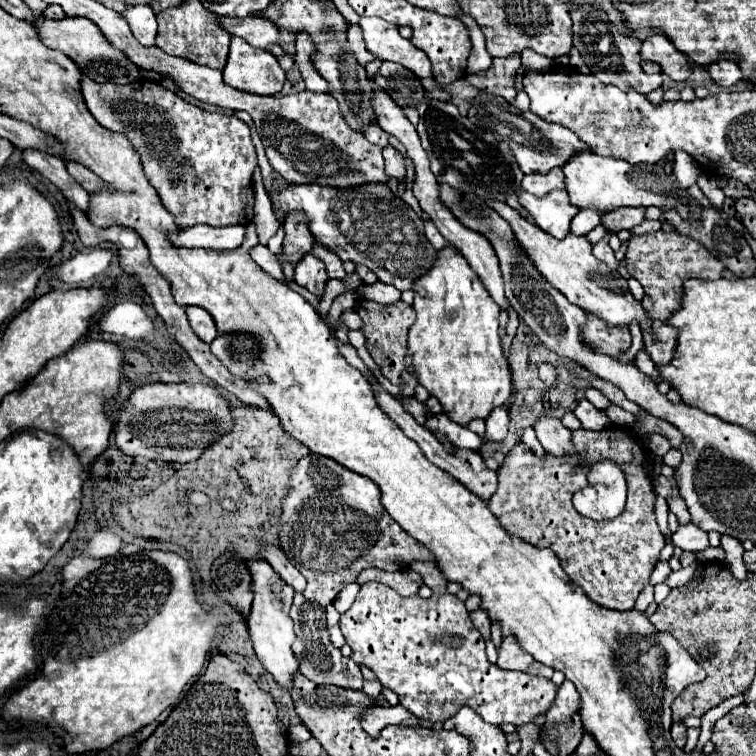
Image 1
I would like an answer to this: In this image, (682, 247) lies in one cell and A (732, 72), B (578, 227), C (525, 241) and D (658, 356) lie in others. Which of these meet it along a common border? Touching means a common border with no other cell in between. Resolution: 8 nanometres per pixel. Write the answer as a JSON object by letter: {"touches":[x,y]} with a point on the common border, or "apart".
{"A":"apart","B":"apart","C":{"touches":[645,310]},"D":{"touches":[659,320]}}

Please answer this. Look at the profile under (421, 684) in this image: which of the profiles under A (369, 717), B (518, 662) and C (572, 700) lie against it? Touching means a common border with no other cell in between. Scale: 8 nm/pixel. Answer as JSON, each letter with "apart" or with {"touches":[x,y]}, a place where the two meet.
{"A":{"touches":[406,709]},"B":{"touches":[522,672]},"C":{"touches":[553,700]}}

